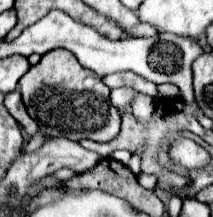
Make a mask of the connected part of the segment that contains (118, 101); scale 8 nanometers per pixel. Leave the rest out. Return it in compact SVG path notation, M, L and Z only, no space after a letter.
M113 88L111 90L111 102L119 108L119 110L125 110L129 106L129 102L133 100L137 92L131 90L131 88Z

